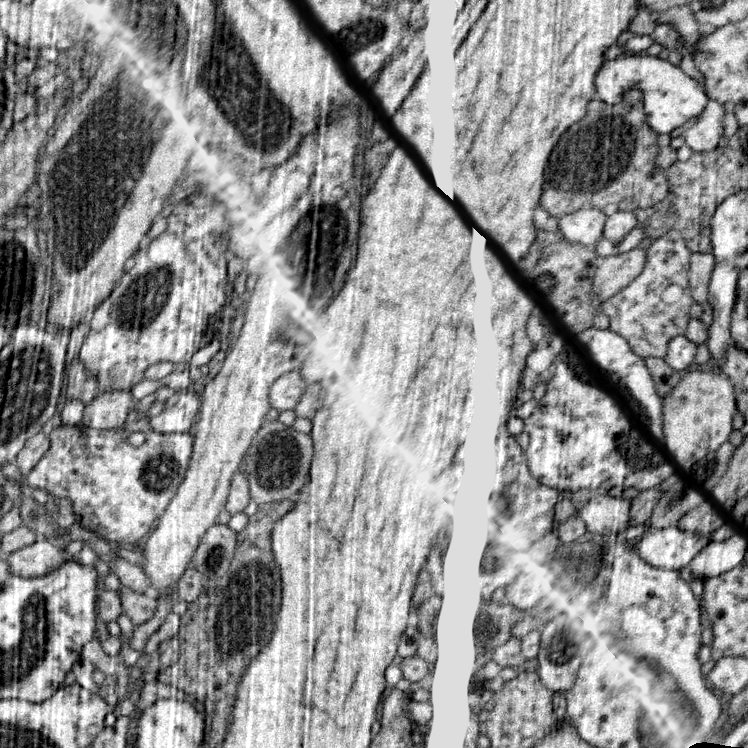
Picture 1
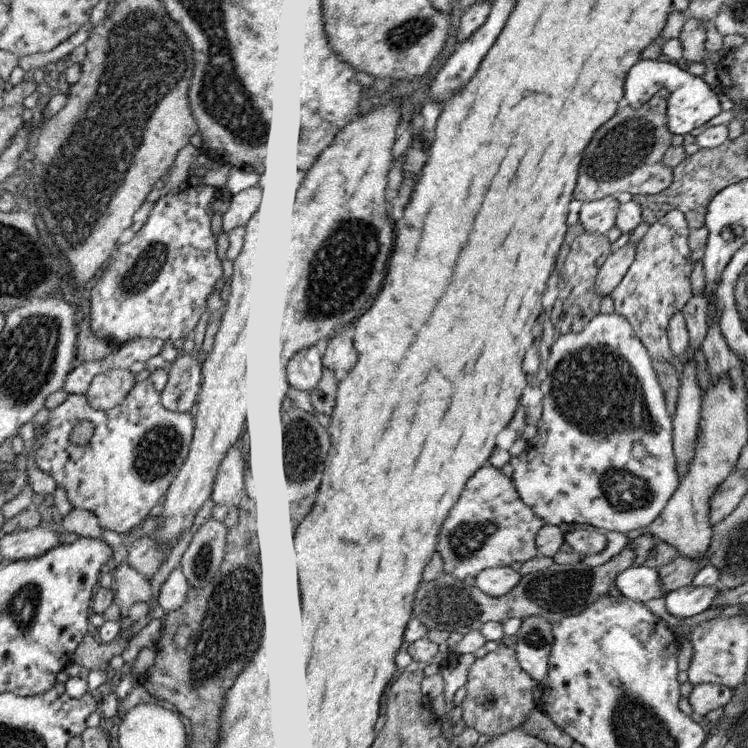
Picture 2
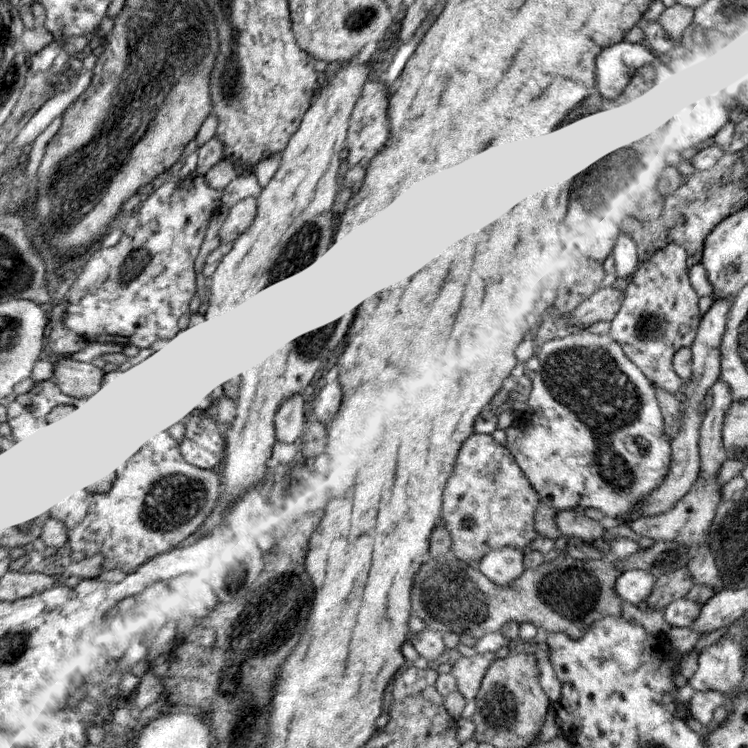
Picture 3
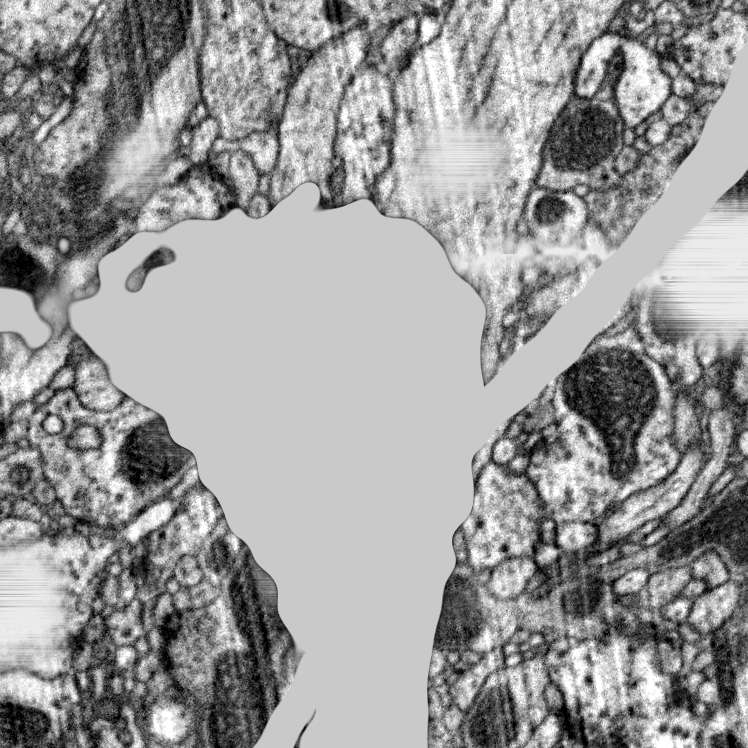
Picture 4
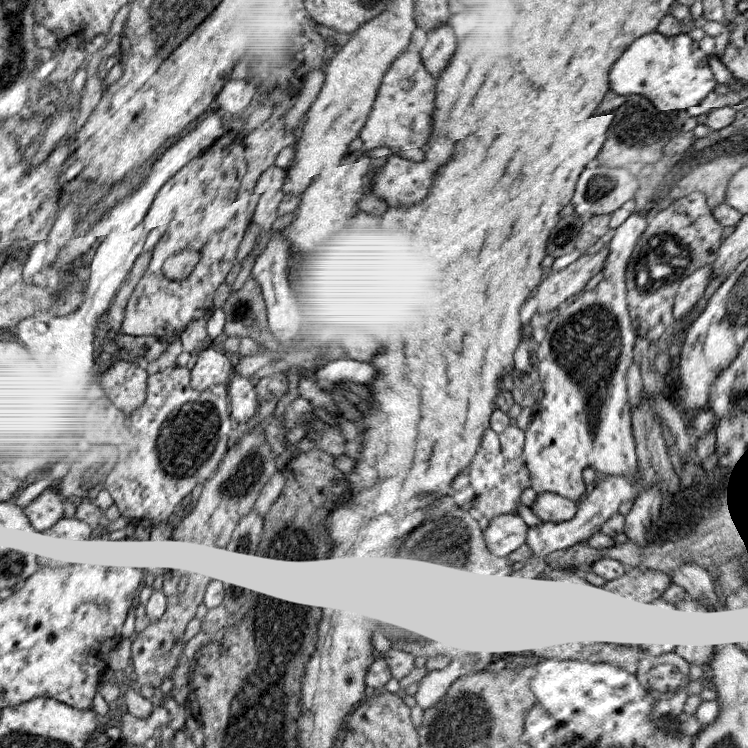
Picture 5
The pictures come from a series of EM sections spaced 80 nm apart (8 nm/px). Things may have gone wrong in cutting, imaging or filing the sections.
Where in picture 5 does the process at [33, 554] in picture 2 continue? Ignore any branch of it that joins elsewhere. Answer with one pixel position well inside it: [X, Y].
[66, 533]

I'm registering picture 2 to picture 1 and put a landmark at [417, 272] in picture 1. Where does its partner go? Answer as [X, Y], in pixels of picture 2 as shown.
[446, 297]

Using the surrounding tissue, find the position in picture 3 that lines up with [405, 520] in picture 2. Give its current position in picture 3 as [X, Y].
[401, 504]

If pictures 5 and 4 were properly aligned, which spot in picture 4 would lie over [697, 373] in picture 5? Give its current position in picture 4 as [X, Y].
[741, 409]

